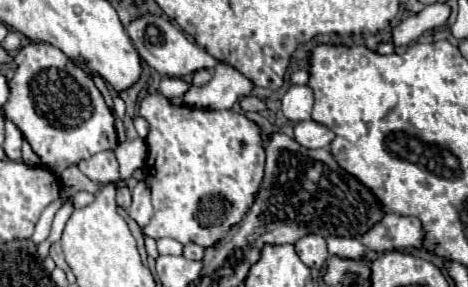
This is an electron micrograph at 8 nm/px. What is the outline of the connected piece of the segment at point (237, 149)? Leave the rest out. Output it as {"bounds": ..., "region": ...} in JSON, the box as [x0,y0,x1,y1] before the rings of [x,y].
{"bounds":[139,94,265,250],"region":[[[149,94],[139,106],[139,116],[143,116],[149,124],[149,134],[145,138],[149,148],[145,180],[155,208],[151,222],[143,228],[143,234],[153,240],[173,238],[181,244],[193,242],[205,250],[219,246],[231,234],[231,226],[243,222],[259,190],[265,168],[261,126],[235,110],[199,110],[177,106],[163,94]]]}

